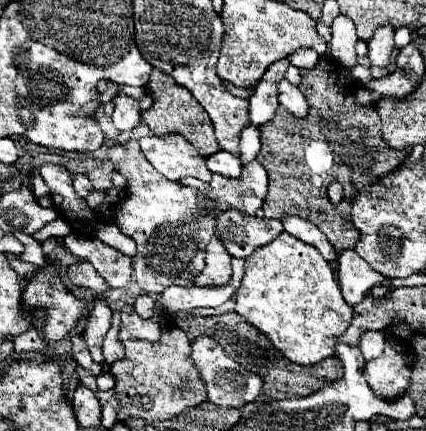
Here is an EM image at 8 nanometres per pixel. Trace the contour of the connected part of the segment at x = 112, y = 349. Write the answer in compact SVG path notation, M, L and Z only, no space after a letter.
M113 311L113 323L111 323L111 331L105 335L105 341L103 341L103 355L105 355L105 361L111 365L119 359L123 359L123 343L119 341L119 311Z

